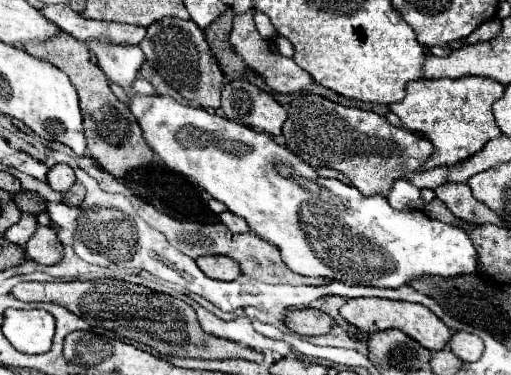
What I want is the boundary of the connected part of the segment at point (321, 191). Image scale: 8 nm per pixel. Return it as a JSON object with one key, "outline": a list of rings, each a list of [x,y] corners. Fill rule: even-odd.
{"outline":[[[94,40],[90,44],[90,48],[94,52],[98,52],[98,64],[100,68],[104,70],[106,78],[112,80],[112,83],[118,84],[126,92],[128,92],[128,98],[130,100],[130,110],[132,114],[136,114],[136,120],[144,132],[144,138],[148,142],[148,146],[166,162],[166,166],[174,172],[180,172],[184,176],[188,176],[190,180],[194,180],[200,188],[204,188],[212,198],[216,198],[218,202],[224,202],[226,208],[230,212],[234,212],[236,216],[244,218],[250,226],[250,230],[260,236],[262,240],[274,244],[280,254],[282,254],[282,260],[284,264],[292,270],[292,272],[298,272],[298,274],[304,274],[304,276],[322,276],[322,278],[328,278],[328,280],[340,280],[344,284],[362,284],[362,286],[378,286],[378,288],[398,288],[398,286],[404,286],[406,282],[414,280],[414,278],[420,278],[420,276],[456,276],[456,274],[478,274],[480,272],[480,262],[478,262],[478,254],[476,254],[476,248],[470,240],[470,236],[458,228],[458,226],[452,226],[452,224],[444,224],[444,222],[438,222],[430,216],[426,216],[424,212],[420,210],[412,210],[412,212],[398,212],[398,210],[392,210],[392,206],[388,204],[386,198],[382,196],[362,196],[354,186],[348,186],[348,184],[342,184],[340,180],[334,180],[334,178],[320,178],[316,174],[316,170],[302,162],[296,154],[292,154],[286,146],[280,146],[272,140],[270,134],[264,134],[264,132],[256,132],[244,124],[238,124],[238,122],[232,122],[228,118],[222,118],[218,114],[210,114],[202,108],[192,108],[192,106],[184,106],[180,102],[176,102],[174,98],[170,96],[140,96],[140,94],[133,94],[129,90],[132,90],[132,82],[136,78],[138,72],[141,69],[142,62],[144,62],[144,52],[140,50],[140,46],[118,46],[118,44],[108,44],[108,42],[102,42],[102,40]]]}

